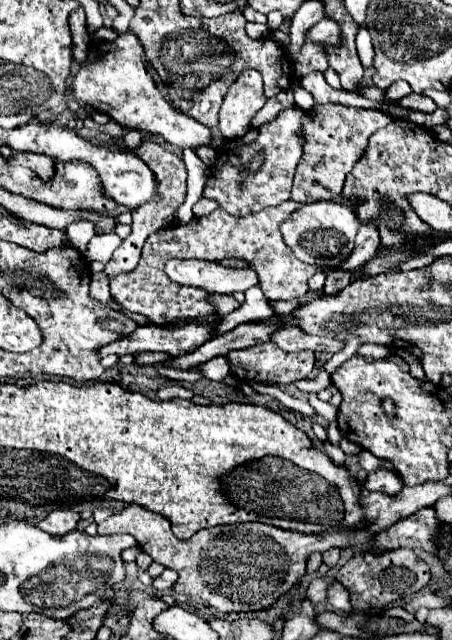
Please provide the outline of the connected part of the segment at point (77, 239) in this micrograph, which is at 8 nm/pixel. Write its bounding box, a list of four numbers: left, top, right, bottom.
[66,221,96,251]

